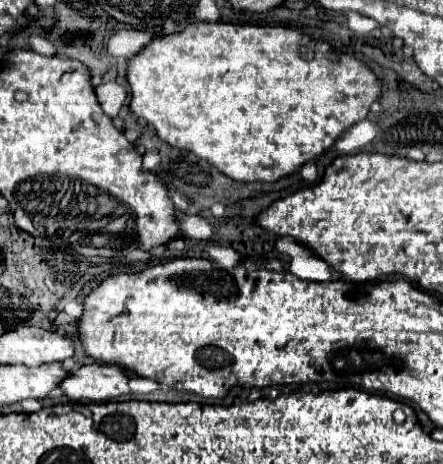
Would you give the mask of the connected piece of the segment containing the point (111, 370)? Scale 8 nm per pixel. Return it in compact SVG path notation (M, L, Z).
M83 365L77 371L71 371L71 377L65 377L59 383L59 389L69 399L87 399L87 401L111 401L121 395L129 395L127 375L117 365Z

